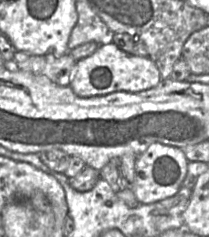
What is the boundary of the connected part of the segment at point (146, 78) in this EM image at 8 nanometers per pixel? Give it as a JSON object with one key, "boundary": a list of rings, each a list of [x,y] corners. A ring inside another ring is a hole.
{"boundary":[[[113,41],[102,44],[93,54],[77,61],[70,87],[79,97],[94,97],[113,92],[138,93],[156,87],[162,80],[154,61],[129,54]]]}

